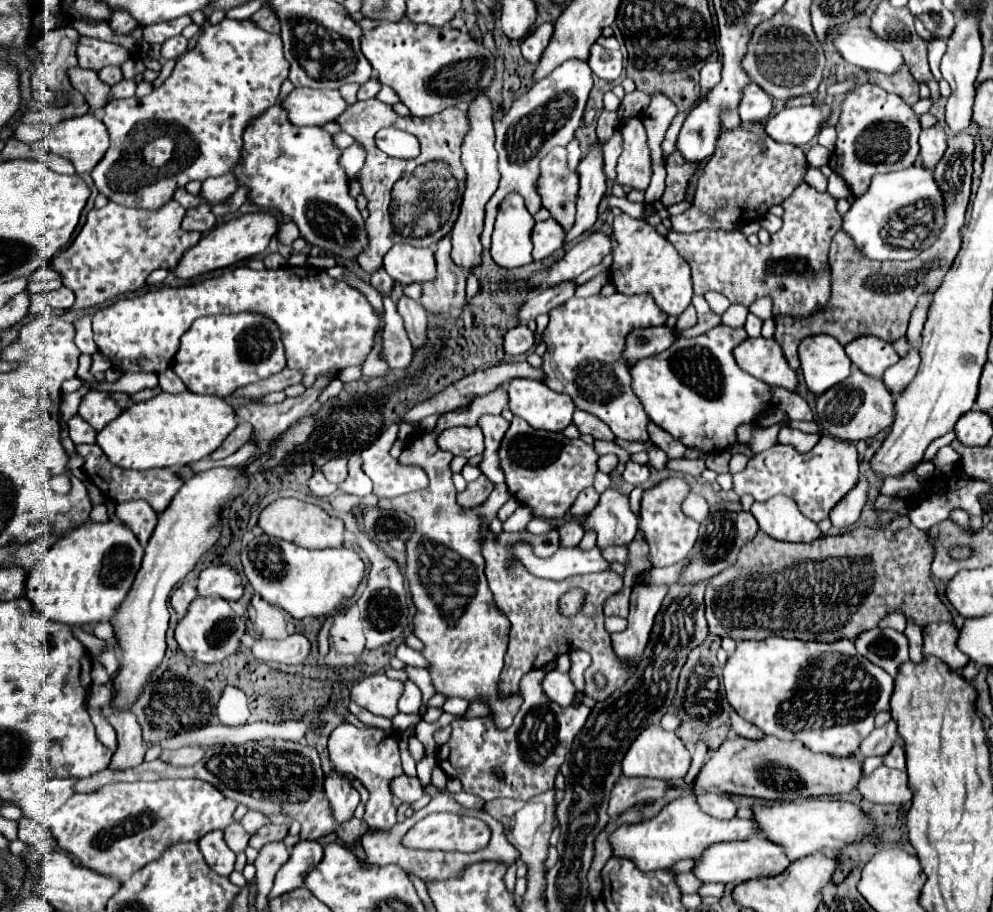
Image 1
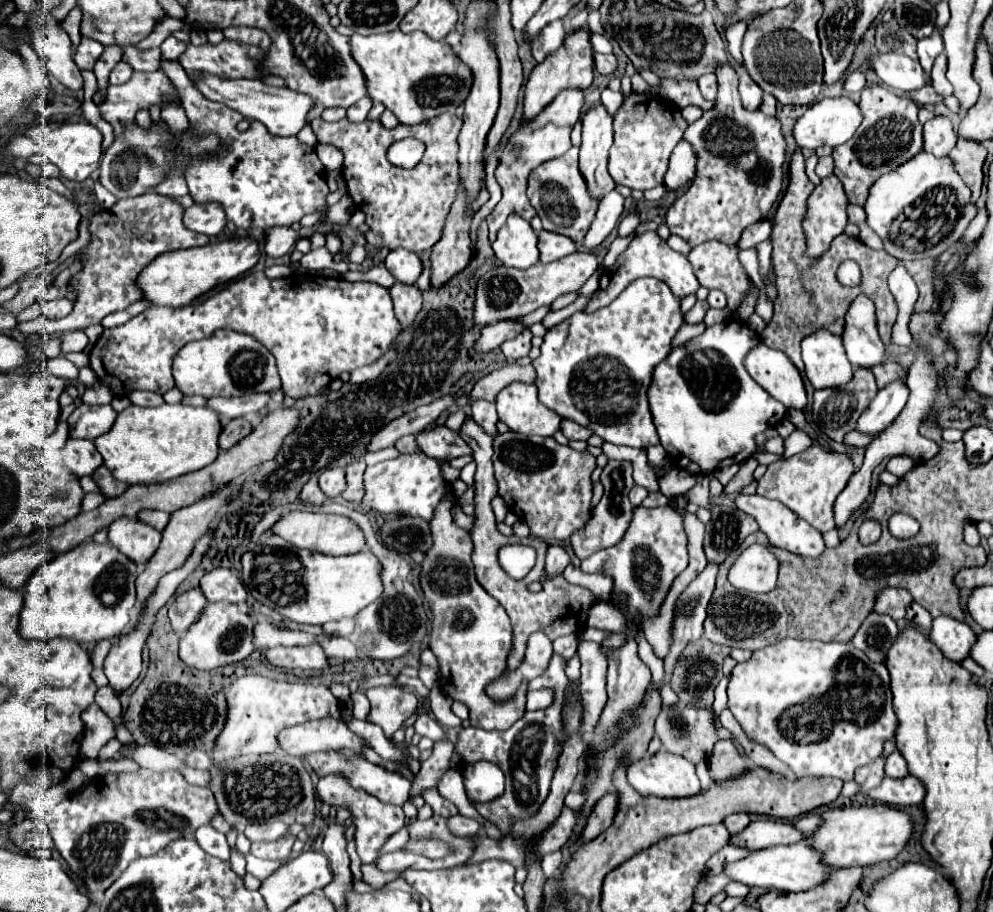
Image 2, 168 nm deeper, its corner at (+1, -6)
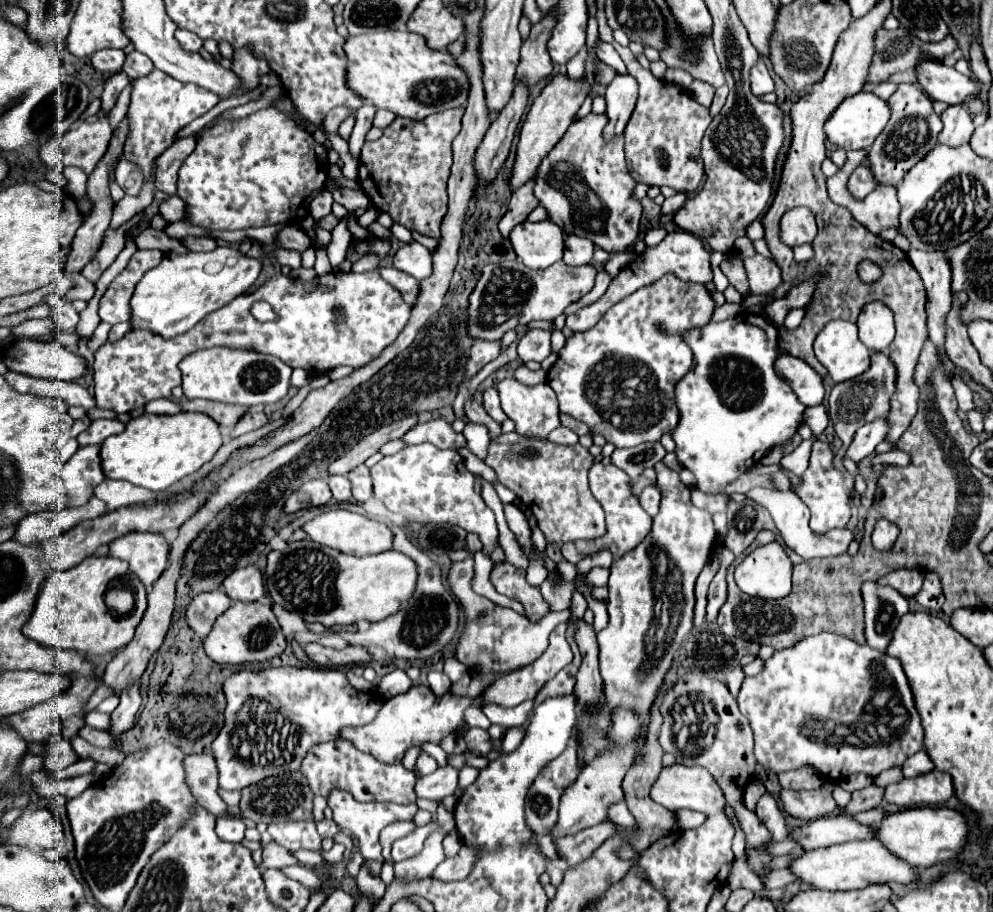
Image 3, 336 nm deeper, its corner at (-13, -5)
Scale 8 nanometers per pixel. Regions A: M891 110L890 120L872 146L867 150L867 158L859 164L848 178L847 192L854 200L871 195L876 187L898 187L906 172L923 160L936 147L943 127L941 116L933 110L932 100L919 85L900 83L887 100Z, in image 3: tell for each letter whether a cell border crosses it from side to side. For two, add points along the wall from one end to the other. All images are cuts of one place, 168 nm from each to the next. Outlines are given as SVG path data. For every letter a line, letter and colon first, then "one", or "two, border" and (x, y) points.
A: two, border (863, 162), (870, 170), (877, 186)

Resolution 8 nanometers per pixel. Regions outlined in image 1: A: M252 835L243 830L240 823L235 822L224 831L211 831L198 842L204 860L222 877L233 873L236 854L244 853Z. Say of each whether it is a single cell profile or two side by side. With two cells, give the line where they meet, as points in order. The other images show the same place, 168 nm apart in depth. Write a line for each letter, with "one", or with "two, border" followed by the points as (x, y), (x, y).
A: two, border (224, 831), (223, 837), (226, 844), (236, 853)

